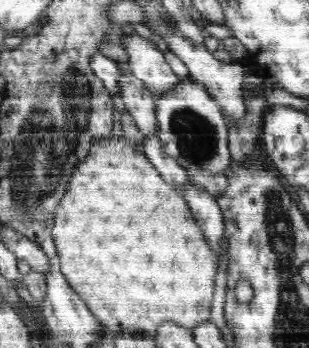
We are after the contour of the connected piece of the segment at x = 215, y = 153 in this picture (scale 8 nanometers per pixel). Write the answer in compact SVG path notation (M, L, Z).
M181 80L173 90L161 94L157 99L157 132L165 154L173 157L183 168L187 169L188 176L193 178L197 171L220 172L231 164L231 153L228 149L228 128L226 119L219 104L207 93L204 84Z

